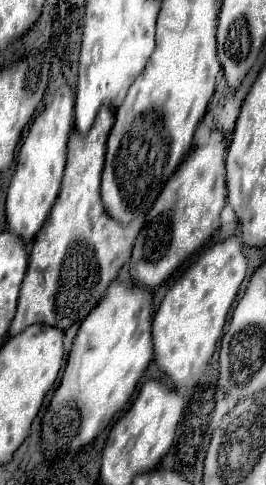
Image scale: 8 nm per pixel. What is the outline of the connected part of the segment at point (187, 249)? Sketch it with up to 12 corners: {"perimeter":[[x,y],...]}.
{"perimeter":[[214,130],[168,180],[136,238],[154,290],[220,228],[226,146]]}

